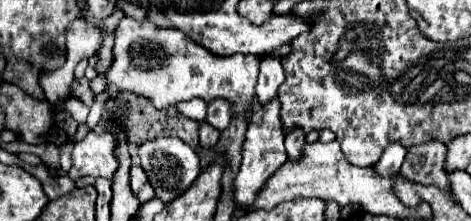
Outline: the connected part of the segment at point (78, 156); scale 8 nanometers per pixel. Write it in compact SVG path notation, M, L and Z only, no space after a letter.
M88 133L82 141L74 143L72 167L68 177L72 181L80 177L114 177L118 159L114 155L116 139L112 133Z

